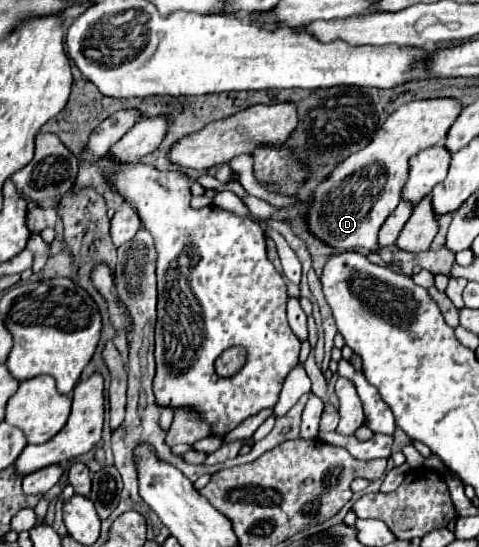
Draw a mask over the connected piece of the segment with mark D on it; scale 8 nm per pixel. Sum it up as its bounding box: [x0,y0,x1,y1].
[308,98,462,254]

